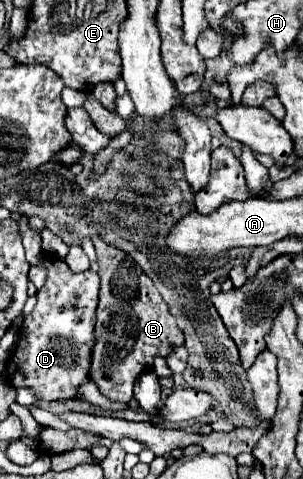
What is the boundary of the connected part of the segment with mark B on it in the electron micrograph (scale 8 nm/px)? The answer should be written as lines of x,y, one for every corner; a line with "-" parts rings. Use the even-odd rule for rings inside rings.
99,237
93,239
93,245
97,249
101,293
89,377
107,399
129,403
133,399
133,385
141,373
153,369
155,357
167,359
177,345
183,345
183,333
177,329
177,319
169,313
151,277
129,255
103,243

